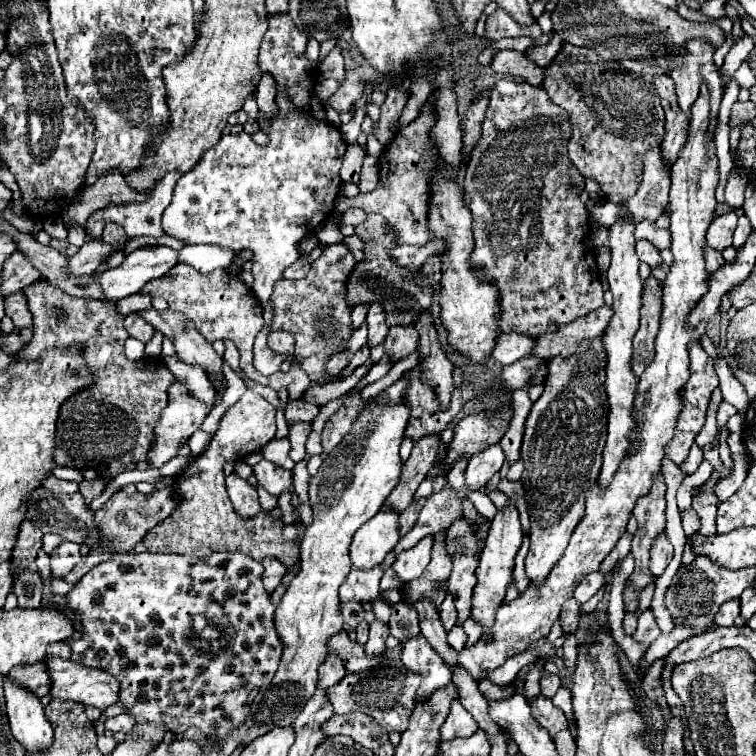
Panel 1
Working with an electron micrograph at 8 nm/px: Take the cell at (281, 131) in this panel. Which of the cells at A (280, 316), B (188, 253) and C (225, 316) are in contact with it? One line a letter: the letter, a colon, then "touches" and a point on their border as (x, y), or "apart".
A: touches (273, 287)
B: touches (213, 245)
C: touches (255, 295)

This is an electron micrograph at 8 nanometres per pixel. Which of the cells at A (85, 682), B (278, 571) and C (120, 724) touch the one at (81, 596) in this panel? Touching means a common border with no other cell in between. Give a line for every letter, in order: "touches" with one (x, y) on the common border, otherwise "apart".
A: touches (102, 671)
B: touches (262, 580)
C: touches (132, 716)

